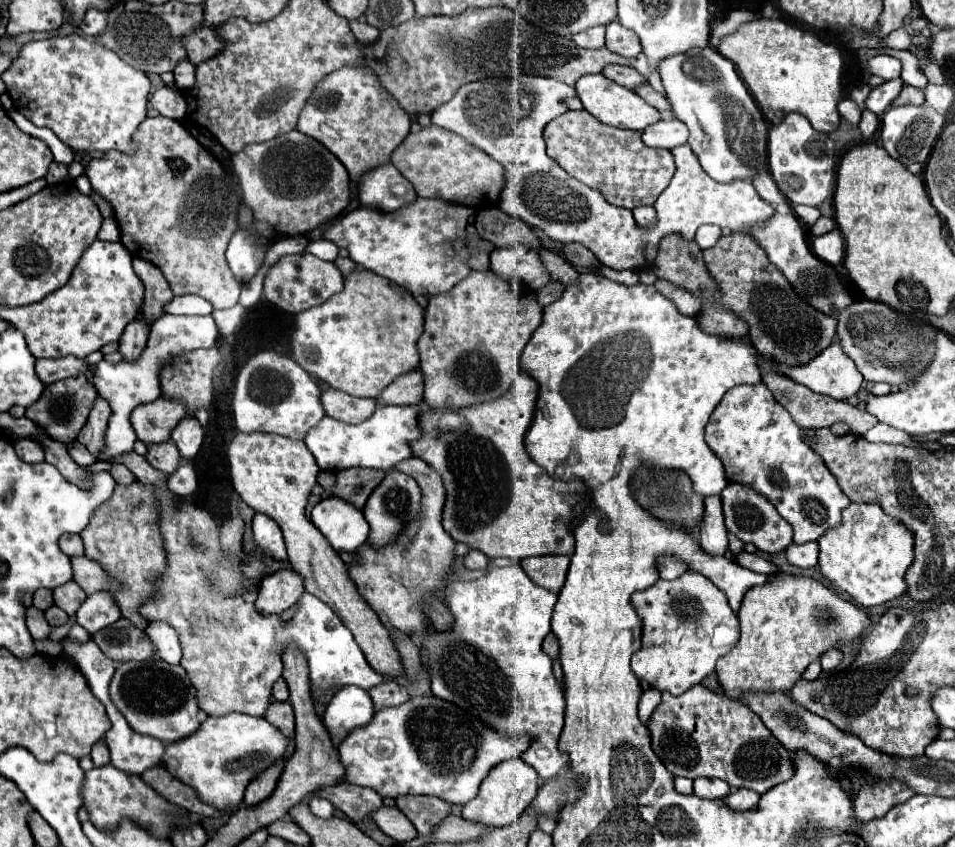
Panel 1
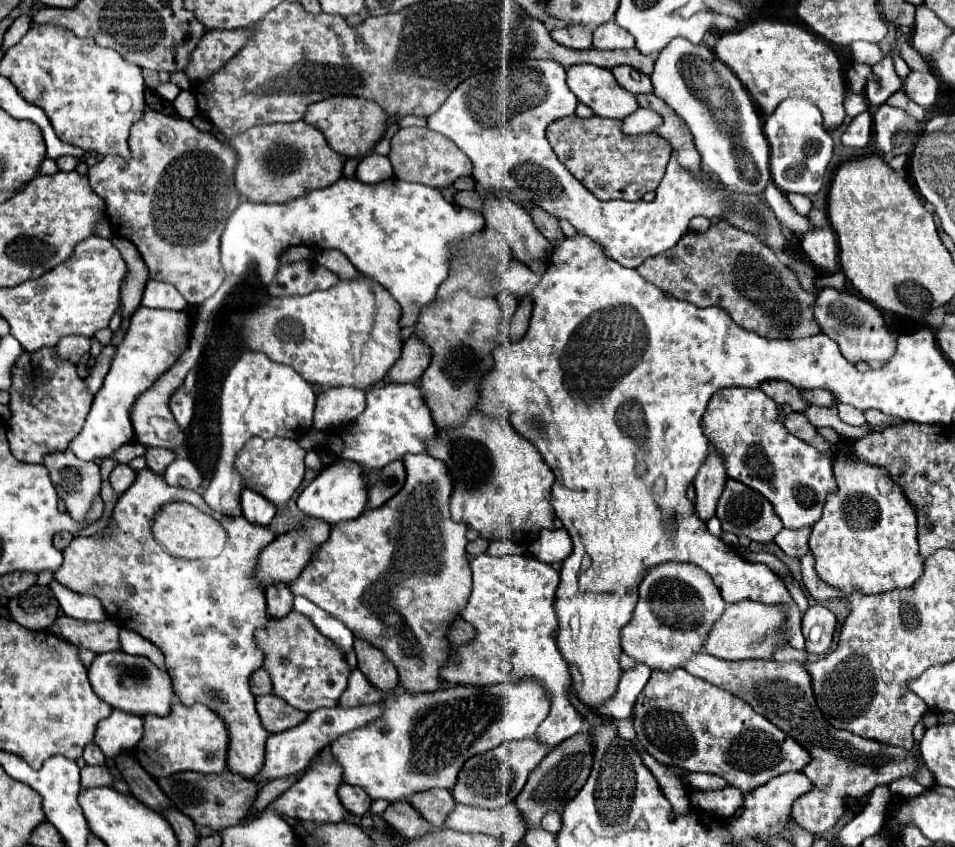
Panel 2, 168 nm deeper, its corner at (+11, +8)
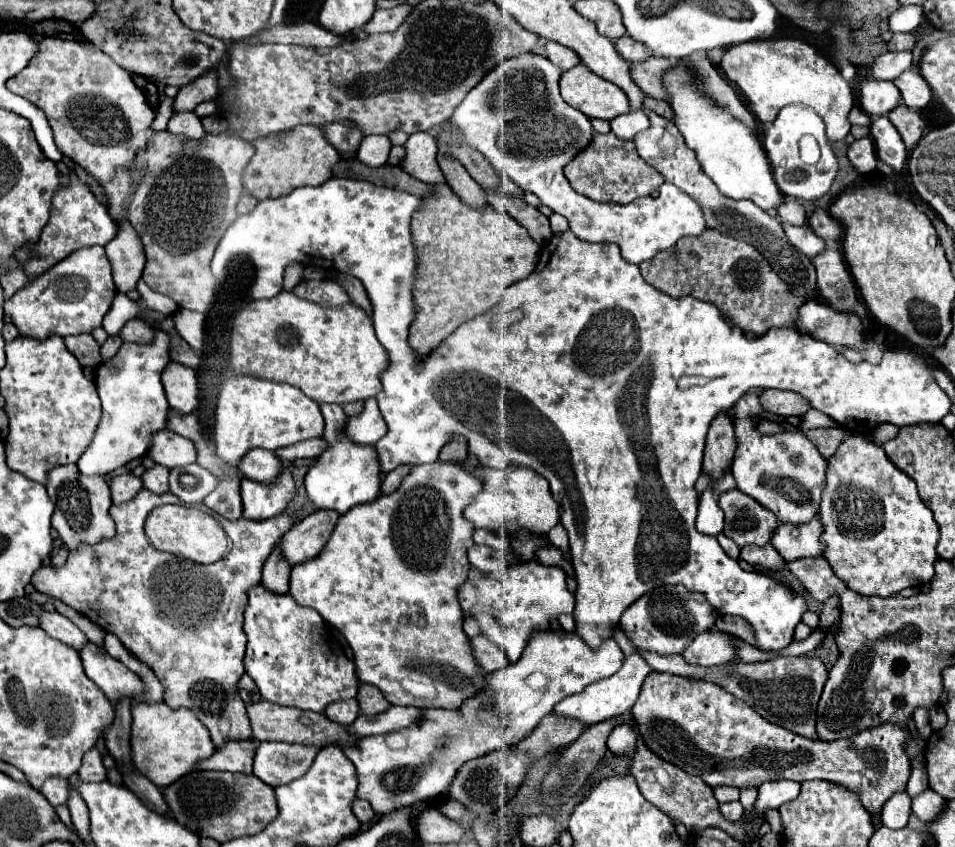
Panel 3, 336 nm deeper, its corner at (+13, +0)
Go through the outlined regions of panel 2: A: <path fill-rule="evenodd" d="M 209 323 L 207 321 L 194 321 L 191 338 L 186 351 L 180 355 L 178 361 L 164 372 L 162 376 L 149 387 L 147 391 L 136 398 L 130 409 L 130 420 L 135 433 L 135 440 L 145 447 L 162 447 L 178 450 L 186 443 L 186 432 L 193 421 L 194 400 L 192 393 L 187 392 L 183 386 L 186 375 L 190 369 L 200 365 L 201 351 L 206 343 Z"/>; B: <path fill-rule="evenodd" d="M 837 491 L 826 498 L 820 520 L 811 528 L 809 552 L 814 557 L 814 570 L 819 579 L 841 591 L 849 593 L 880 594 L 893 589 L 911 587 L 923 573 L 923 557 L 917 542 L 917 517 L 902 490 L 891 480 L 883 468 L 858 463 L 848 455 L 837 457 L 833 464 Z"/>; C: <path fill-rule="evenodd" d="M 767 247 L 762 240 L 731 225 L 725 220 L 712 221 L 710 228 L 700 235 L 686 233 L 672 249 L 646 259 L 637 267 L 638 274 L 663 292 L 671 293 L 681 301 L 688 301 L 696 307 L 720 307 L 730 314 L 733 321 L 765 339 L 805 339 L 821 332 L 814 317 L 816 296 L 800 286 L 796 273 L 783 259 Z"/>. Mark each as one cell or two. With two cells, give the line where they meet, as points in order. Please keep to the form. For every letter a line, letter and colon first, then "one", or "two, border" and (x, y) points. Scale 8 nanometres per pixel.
A: two, border (182, 386), (171, 395), (169, 408), (177, 425), (184, 430)
B: one
C: one

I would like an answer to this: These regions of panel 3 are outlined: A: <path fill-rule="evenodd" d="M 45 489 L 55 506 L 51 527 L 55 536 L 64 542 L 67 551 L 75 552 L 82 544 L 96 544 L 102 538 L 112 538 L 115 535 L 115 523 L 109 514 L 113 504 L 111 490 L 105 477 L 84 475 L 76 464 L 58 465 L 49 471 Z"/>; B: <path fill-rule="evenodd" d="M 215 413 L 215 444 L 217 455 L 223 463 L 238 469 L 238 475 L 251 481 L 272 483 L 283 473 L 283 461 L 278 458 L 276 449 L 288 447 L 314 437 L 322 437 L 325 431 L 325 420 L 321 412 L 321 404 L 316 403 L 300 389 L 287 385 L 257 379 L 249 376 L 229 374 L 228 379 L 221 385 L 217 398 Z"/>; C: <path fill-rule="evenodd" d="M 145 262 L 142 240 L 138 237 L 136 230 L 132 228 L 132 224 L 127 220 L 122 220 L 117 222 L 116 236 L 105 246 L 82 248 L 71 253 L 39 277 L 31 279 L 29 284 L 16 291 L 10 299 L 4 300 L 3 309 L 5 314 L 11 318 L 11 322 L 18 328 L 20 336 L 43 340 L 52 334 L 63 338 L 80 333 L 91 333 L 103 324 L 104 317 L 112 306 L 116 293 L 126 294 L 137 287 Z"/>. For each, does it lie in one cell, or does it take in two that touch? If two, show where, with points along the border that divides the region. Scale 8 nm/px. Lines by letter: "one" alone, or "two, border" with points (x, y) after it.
A: one
B: two, border (272, 451), (265, 447), (254, 447), (239, 460), (238, 468)
C: two, border (105, 246), (104, 252), (109, 262), (112, 280), (117, 291)

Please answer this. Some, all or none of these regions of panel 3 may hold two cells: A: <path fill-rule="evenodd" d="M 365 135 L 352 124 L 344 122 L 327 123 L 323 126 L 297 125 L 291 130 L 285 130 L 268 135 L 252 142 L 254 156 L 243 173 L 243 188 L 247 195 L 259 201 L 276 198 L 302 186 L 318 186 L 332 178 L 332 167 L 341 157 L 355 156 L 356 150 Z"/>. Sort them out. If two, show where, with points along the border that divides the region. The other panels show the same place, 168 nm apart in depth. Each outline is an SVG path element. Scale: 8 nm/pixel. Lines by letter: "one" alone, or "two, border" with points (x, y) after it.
A: two, border (323, 126), (322, 130), (326, 141), (342, 156)

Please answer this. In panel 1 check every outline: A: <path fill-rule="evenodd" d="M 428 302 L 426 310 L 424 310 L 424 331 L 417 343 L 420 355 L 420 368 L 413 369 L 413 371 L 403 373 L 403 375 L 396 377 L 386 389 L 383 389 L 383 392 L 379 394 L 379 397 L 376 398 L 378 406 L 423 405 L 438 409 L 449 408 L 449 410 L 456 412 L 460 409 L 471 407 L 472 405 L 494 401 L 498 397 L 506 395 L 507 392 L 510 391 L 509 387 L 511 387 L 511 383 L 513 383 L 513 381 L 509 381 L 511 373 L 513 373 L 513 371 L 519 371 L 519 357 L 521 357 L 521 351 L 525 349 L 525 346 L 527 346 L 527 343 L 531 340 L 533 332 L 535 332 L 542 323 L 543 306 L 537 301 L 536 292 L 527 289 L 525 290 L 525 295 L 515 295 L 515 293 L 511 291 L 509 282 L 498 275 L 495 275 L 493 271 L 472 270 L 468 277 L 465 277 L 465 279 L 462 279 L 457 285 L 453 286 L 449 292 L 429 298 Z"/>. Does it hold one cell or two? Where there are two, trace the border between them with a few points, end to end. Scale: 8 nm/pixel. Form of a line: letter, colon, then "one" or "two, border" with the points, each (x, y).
A: two, border (420, 368), (423, 373), (423, 404)

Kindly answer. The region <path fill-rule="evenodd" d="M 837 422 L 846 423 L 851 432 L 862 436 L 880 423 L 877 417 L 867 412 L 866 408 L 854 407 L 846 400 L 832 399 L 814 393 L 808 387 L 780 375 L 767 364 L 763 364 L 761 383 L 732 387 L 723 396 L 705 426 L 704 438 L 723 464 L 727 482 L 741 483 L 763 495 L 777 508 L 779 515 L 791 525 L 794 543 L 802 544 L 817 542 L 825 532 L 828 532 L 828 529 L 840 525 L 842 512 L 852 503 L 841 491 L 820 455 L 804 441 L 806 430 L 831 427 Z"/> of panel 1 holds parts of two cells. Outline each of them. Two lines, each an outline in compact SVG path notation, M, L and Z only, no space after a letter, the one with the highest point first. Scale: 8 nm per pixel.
M763 364L762 382L765 383L777 403L780 403L780 405L783 405L783 407L789 411L795 423L797 423L804 432L806 430L813 431L820 427L831 427L834 423L843 422L850 427L850 431L855 433L855 435L863 436L866 431L880 423L877 417L867 412L866 408L860 408L859 406L854 407L846 400L832 399L832 397L820 395L820 393L814 393L814 391L811 391L808 387L804 387L804 385L800 385L800 383L770 369L770 366L767 366L767 364Z
M763 382L732 387L711 413L704 430L707 445L723 464L727 482L741 483L770 501L779 515L791 525L793 541L797 544L817 542L828 529L836 528L842 521L842 512L852 503L841 491L823 459L809 447L804 437L802 428L795 423L789 411L777 403Z

